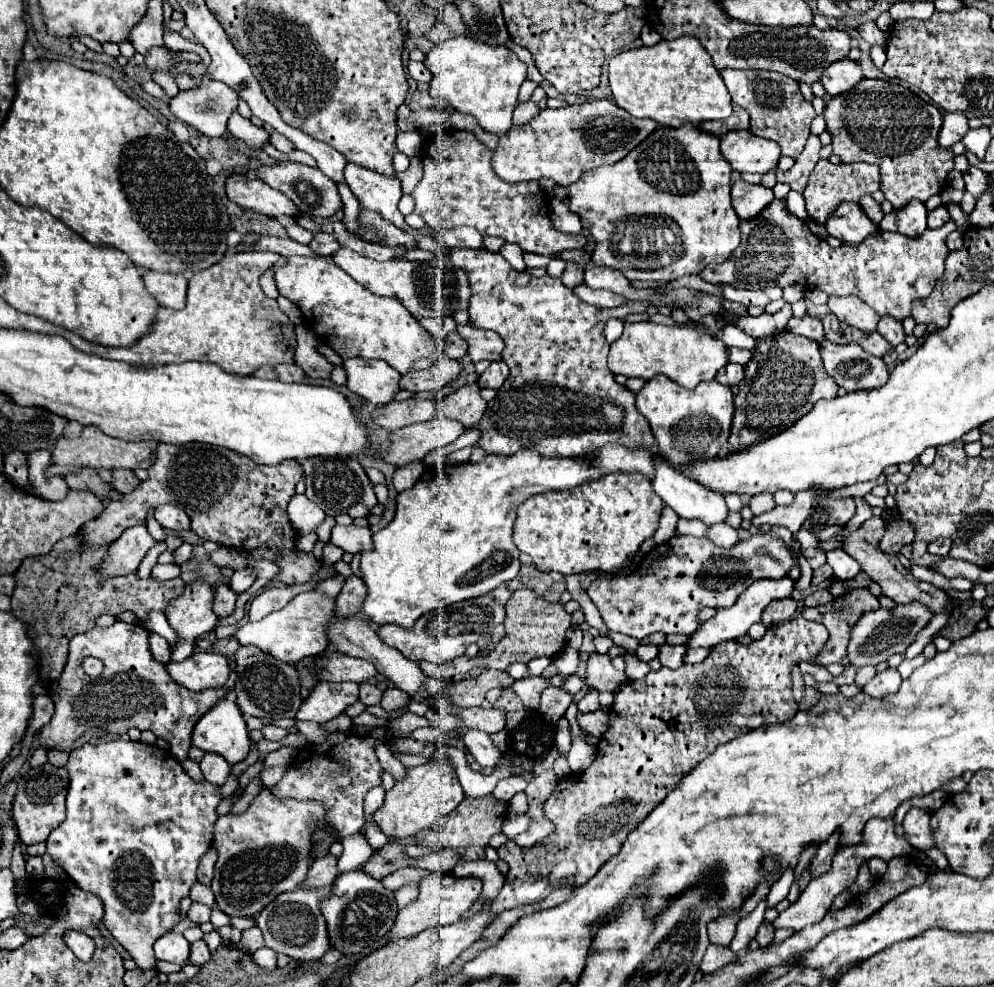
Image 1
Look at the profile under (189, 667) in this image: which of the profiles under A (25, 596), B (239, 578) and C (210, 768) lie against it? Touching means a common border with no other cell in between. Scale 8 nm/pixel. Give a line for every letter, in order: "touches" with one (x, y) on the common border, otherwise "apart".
A: apart
B: apart
C: apart

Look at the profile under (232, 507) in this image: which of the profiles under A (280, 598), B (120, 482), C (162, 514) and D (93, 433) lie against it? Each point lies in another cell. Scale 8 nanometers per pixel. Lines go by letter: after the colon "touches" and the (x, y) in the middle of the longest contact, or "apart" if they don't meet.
A: touches (297, 583)
B: touches (133, 489)
C: touches (181, 508)
D: touches (155, 456)

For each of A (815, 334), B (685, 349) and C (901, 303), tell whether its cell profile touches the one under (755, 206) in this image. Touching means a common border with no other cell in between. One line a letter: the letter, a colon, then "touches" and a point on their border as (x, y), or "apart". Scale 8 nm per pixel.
A: apart
B: apart
C: touches (760, 212)

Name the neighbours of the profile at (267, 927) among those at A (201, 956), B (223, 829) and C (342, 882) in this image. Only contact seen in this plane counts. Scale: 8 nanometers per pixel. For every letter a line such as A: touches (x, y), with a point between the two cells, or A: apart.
A: apart
B: touches (276, 898)
C: touches (324, 918)

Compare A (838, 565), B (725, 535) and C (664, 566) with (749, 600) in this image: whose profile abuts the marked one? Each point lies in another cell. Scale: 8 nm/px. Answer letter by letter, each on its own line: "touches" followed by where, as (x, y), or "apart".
A: apart
B: apart
C: touches (747, 587)

